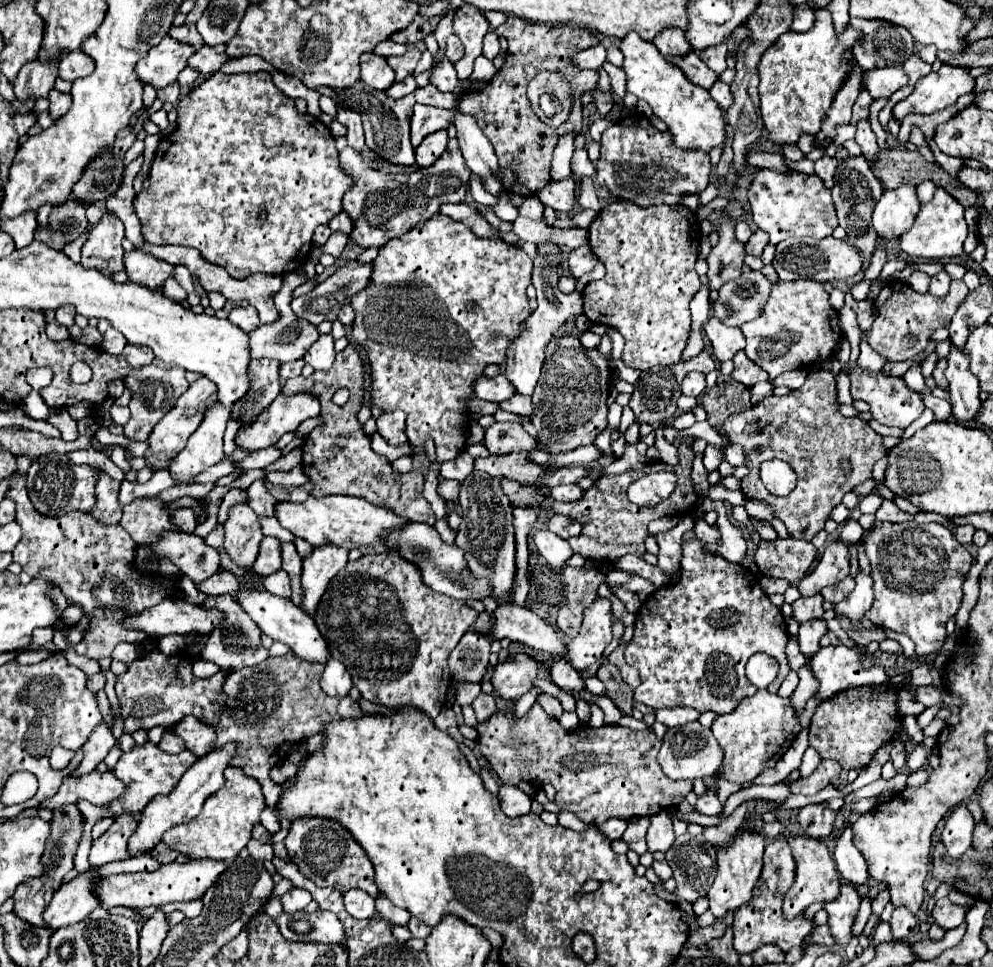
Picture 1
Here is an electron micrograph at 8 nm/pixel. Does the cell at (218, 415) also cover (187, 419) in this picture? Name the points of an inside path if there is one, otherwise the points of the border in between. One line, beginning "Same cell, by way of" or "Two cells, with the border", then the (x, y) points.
Two cells, with the border (167, 469), (169, 462), (174, 457), (177, 457), (178, 453), (186, 447), (190, 435), (198, 429), (199, 424), (202, 424), (205, 410), (219, 402)

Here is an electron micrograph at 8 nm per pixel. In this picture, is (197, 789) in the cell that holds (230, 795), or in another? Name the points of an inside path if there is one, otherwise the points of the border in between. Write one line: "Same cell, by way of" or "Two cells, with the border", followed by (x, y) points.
Two cells, with the border (161, 842), (162, 835), (167, 830), (190, 822), (194, 817), (197, 817), (206, 799), (226, 786), (224, 771), (230, 766)

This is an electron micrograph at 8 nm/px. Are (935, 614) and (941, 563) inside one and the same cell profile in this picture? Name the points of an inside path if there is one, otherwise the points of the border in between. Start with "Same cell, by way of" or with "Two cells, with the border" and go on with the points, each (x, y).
Same cell, by way of (942, 614)

